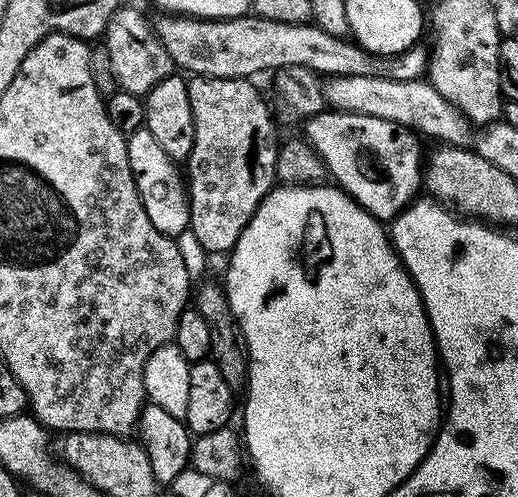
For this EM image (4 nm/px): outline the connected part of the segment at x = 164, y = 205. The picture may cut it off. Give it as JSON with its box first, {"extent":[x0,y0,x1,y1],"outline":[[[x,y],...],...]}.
{"extent":[127,126,191,238],"outline":[[[145,126],[127,136],[127,149],[129,150],[129,166],[133,170],[139,197],[145,206],[145,214],[149,214],[149,222],[153,222],[153,226],[157,226],[157,230],[161,230],[161,234],[176,238],[182,237],[182,232],[186,233],[191,226],[191,205],[187,198],[187,185],[184,177],[181,175],[180,169],[179,172],[175,169],[178,168],[176,161],[171,160],[169,154],[165,154],[165,150],[161,150],[157,138],[153,138],[153,134],[149,134],[149,130]]]}

